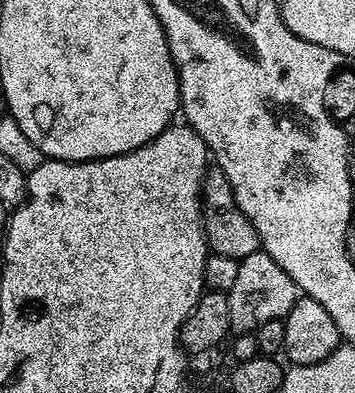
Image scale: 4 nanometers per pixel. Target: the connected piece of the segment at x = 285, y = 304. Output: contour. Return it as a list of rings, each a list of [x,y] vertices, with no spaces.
[[[264,251],[247,255],[239,261],[239,276],[228,291],[229,306],[231,307],[231,330],[234,334],[252,333],[263,323],[271,319],[284,319],[295,307],[299,290],[295,279],[271,259]]]

